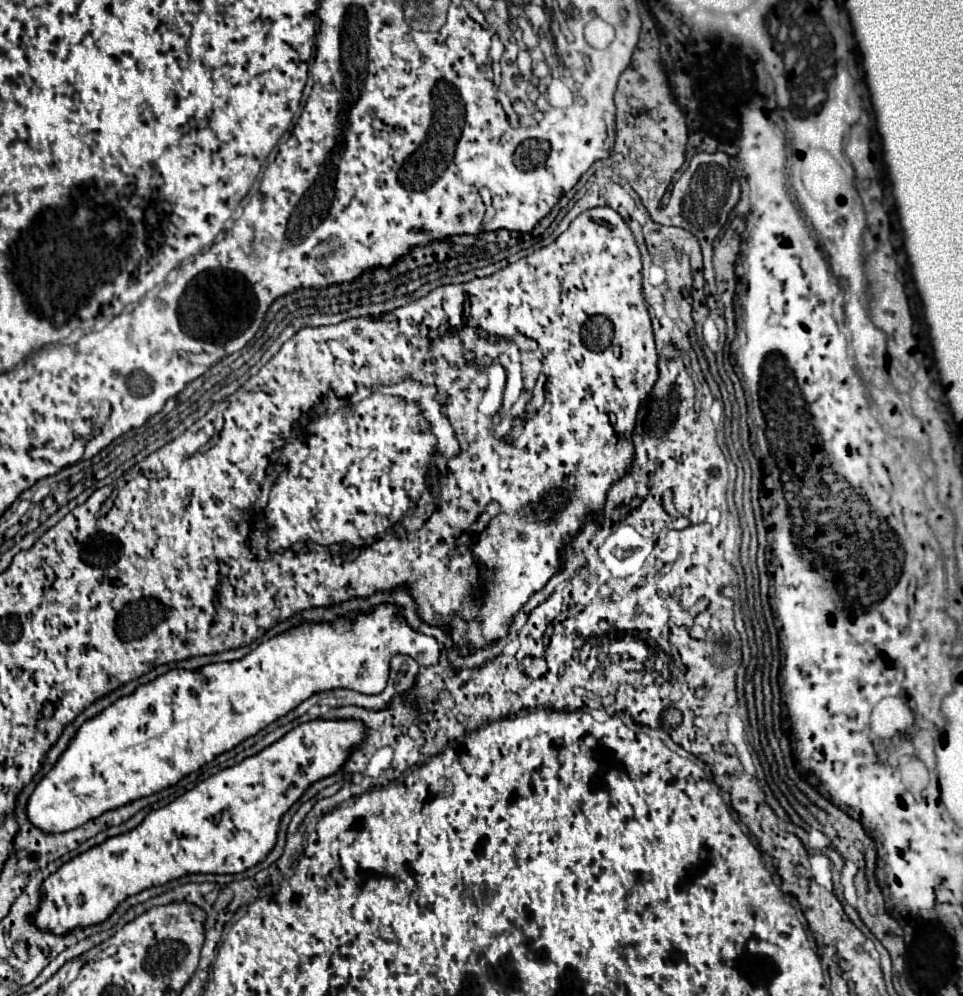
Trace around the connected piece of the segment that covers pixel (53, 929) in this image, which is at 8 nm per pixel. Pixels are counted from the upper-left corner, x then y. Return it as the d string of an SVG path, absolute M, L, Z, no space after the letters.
M314 719L300 723L260 753L208 777L166 807L150 811L136 829L110 837L66 861L56 873L42 881L40 905L30 915L30 923L42 933L66 935L80 927L92 927L106 921L124 899L148 887L166 885L168 881L190 873L242 873L254 867L274 849L280 817L312 783L334 775L346 765L350 753L366 739L366 729L362 719Z

